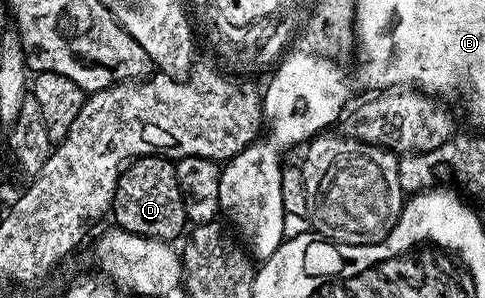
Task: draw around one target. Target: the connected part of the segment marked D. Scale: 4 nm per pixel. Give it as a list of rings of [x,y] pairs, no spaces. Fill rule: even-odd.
[[[145,155],[128,163],[119,176],[110,214],[115,215],[114,226],[122,231],[137,233],[150,239],[178,240],[189,222],[181,189],[178,188],[175,163],[161,155]]]

